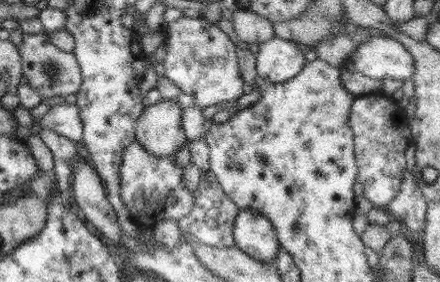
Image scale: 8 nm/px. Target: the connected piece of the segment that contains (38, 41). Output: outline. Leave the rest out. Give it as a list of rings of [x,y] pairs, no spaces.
[[[45,31],[38,34],[23,32],[18,50],[21,55],[22,75],[27,77],[28,84],[39,93],[42,99],[65,97],[79,91],[82,75],[76,57],[73,52],[63,51],[53,45],[48,33]]]

